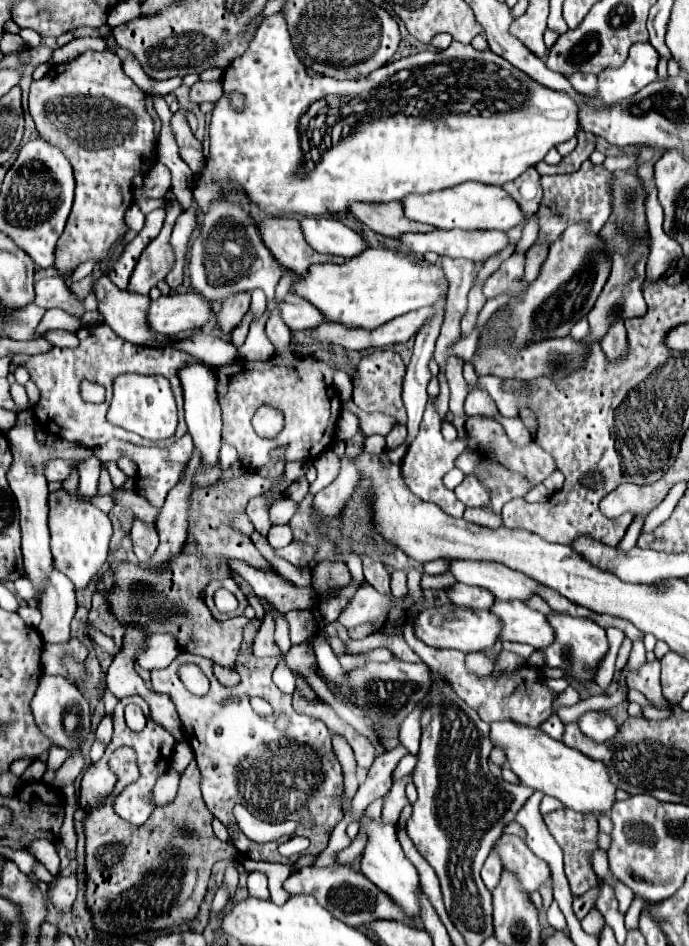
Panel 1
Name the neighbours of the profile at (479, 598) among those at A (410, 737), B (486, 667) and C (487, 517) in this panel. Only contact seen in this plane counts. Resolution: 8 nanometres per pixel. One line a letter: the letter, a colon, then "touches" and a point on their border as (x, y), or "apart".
A: apart
B: apart
C: apart

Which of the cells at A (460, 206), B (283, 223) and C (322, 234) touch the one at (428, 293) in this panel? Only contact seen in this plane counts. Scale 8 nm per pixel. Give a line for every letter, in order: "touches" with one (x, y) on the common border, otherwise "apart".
A: apart
B: touches (321, 262)
C: touches (357, 254)

